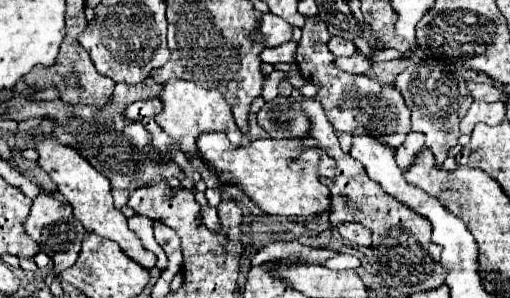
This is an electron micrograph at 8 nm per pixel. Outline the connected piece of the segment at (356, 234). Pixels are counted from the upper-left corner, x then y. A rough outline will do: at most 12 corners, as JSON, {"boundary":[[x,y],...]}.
{"boundary":[[359,223],[337,229],[351,245],[371,245],[371,231]]}

